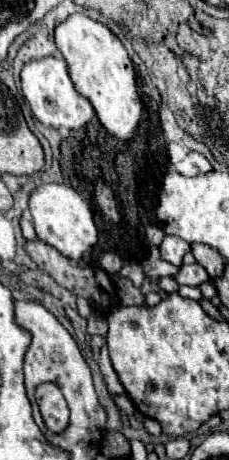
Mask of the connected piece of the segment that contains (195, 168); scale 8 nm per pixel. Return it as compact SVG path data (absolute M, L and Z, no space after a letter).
M190 152L188 156L186 156L186 160L182 160L178 166L178 172L180 174L184 174L184 176L198 176L198 174L208 174L208 172L212 172L212 166L210 166L210 162L202 156L202 154L198 154L198 152Z

